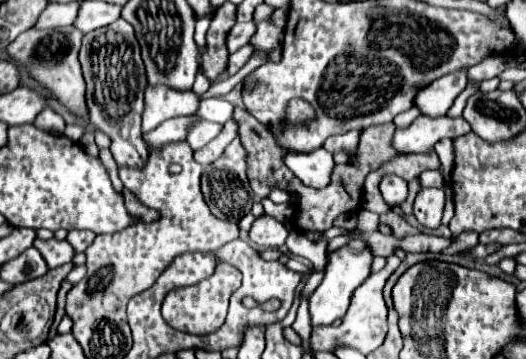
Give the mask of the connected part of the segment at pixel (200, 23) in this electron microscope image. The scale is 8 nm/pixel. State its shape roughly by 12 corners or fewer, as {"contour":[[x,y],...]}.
{"contour":[[197,19],[194,40],[201,55],[206,49],[206,33],[211,19]]}

